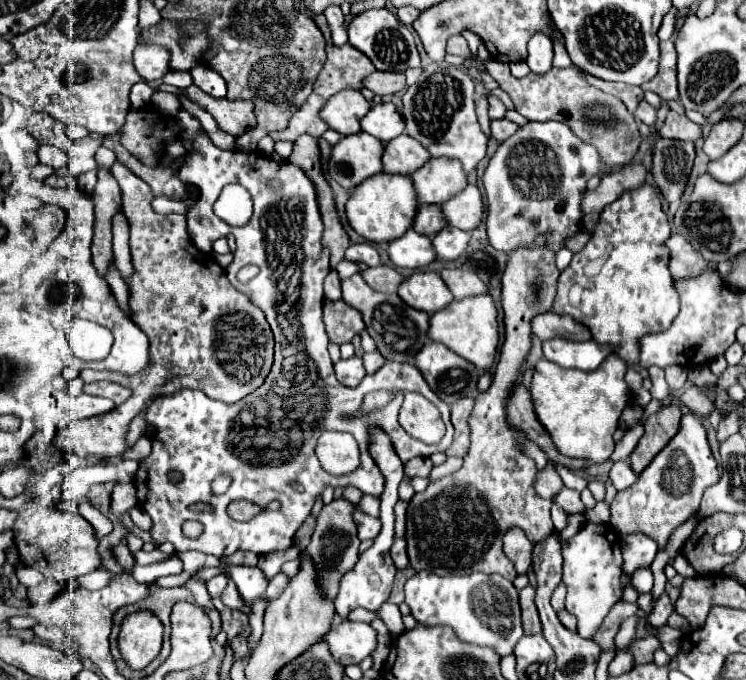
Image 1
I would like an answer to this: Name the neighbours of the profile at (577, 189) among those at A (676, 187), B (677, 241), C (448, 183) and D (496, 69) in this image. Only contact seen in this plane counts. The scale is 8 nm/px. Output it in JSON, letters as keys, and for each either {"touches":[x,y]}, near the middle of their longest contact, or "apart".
{"A":"apart","B":"apart","C":"apart","D":{"touches":[575,134]}}

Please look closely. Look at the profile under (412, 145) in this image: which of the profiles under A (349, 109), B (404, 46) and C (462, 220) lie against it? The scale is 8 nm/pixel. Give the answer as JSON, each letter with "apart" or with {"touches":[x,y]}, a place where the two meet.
{"A":"apart","B":"apart","C":"apart"}

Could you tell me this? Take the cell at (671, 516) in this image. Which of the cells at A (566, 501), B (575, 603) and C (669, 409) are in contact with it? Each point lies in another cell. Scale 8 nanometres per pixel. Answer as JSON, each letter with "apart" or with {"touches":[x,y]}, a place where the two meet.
{"A":"apart","B":{"touches":[615,530]},"C":{"touches":[665,445]}}

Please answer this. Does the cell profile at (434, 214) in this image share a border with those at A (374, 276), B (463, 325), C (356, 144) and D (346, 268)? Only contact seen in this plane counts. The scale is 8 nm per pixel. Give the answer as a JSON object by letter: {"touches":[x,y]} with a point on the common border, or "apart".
{"A":"apart","B":"apart","C":"apart","D":"apart"}

